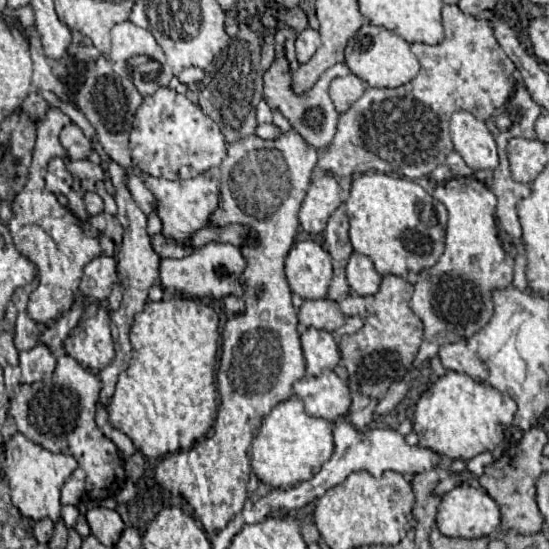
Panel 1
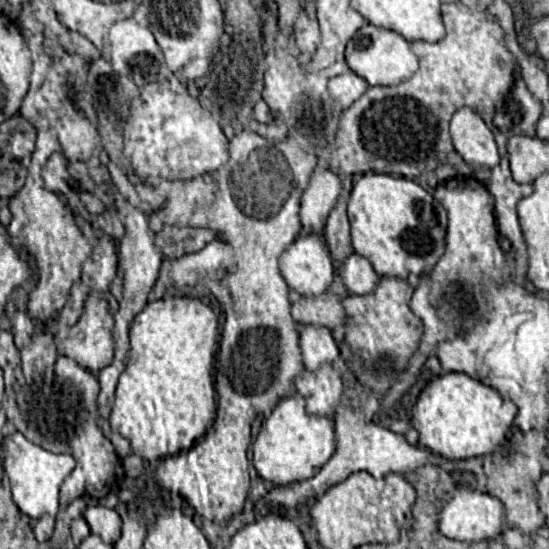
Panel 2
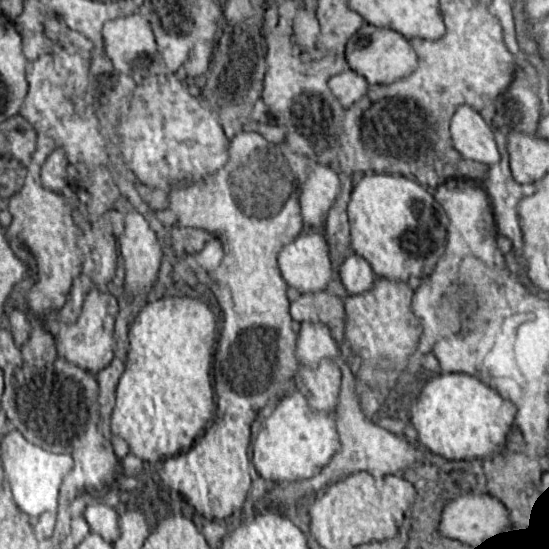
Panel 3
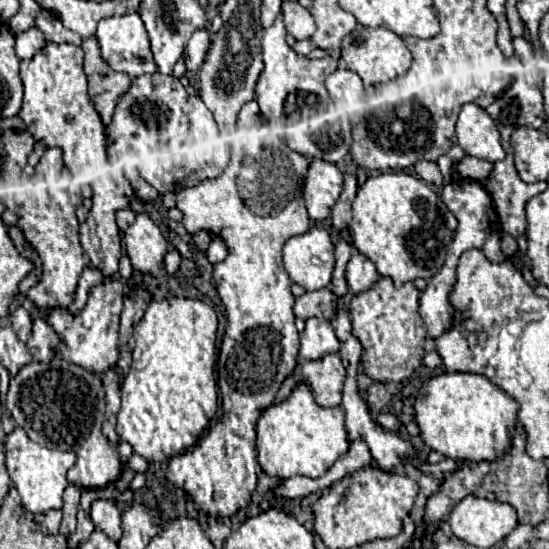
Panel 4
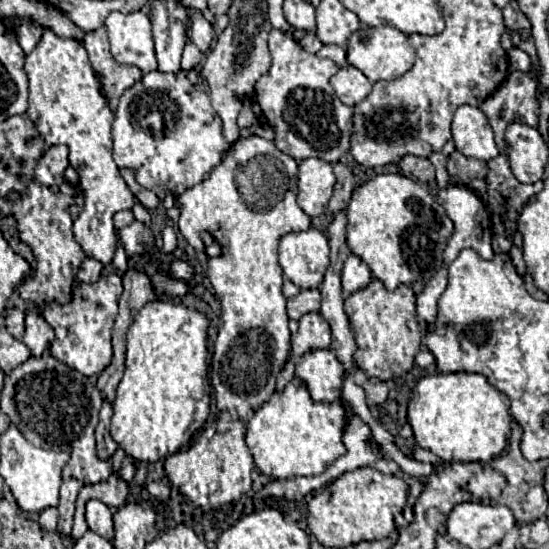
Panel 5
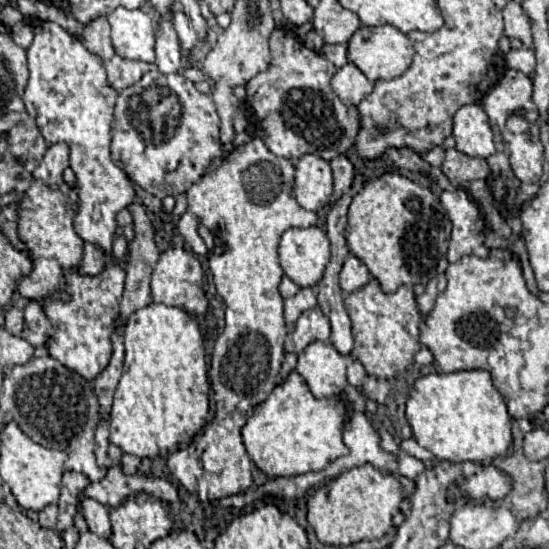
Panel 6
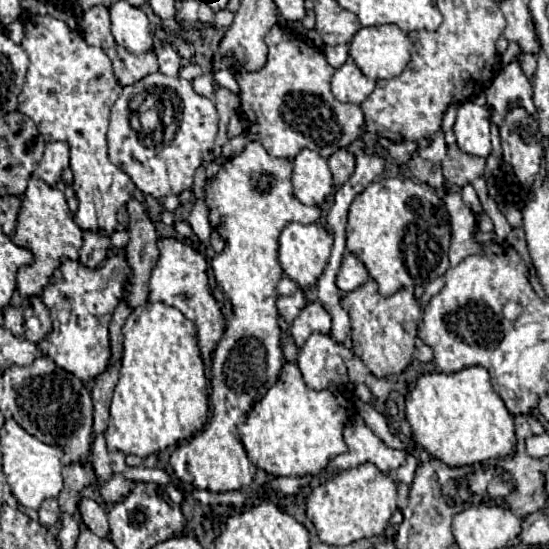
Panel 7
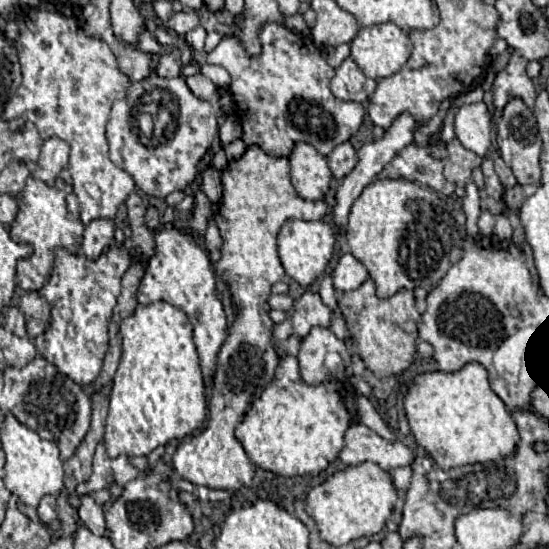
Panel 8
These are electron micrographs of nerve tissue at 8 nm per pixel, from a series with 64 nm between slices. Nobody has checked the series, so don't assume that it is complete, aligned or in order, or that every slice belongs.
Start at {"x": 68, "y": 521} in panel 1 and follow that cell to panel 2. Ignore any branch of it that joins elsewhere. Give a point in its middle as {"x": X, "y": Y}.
{"x": 75, "y": 511}

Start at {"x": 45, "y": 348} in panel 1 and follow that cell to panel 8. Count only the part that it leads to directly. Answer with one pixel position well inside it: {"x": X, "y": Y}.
{"x": 37, "y": 311}

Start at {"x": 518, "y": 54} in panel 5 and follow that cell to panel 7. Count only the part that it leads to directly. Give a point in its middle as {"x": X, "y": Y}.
{"x": 529, "y": 63}

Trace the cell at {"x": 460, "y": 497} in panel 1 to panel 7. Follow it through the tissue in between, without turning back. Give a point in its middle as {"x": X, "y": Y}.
{"x": 479, "y": 530}

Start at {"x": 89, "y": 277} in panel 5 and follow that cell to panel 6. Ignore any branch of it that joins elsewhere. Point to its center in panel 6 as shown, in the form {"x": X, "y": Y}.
{"x": 94, "y": 260}

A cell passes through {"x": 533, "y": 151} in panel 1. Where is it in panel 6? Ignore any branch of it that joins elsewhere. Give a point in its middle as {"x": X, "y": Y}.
{"x": 522, "y": 141}

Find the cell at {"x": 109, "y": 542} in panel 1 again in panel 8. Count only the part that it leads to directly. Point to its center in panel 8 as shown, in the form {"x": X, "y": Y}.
{"x": 91, "y": 514}

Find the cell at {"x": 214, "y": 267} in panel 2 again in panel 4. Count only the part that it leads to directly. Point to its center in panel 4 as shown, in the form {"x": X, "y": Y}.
{"x": 218, "y": 252}

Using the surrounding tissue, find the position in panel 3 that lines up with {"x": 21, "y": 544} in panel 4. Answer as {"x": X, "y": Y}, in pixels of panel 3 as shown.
{"x": 16, "y": 545}

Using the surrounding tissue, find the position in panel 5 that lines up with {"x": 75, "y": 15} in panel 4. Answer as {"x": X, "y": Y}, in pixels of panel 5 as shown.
{"x": 80, "y": 14}

